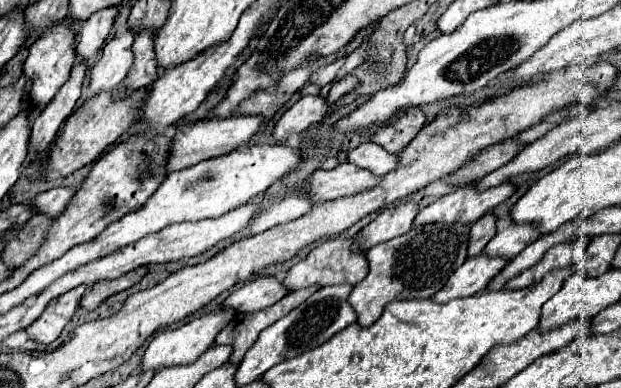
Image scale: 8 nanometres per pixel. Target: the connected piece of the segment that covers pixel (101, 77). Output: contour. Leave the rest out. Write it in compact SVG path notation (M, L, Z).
M127 29L125 33L115 35L109 43L105 43L99 61L91 69L89 89L95 95L101 91L115 89L121 83L121 79L125 79L129 65L133 63L133 53L131 53L133 41L135 37Z

